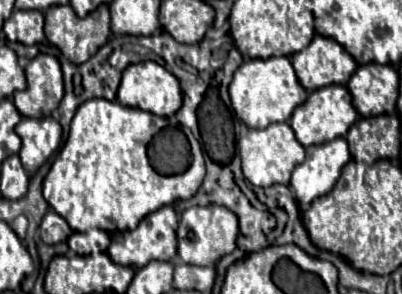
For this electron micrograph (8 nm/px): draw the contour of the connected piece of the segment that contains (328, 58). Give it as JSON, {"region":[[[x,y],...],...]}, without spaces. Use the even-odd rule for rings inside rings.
{"region":[[[316,35],[312,43],[292,55],[292,65],[300,85],[306,91],[314,91],[326,85],[346,85],[346,81],[356,71],[356,61],[328,37]]]}

